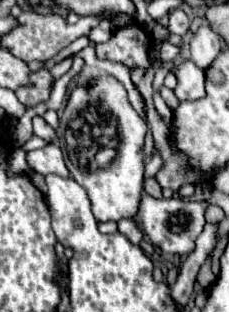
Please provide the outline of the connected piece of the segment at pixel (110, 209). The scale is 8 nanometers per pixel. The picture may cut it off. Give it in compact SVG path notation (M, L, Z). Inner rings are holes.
M113 75L77 83L59 119L57 139L71 177L85 187L97 221L119 221L137 213L143 191L143 143L149 123L127 99L127 89Z

